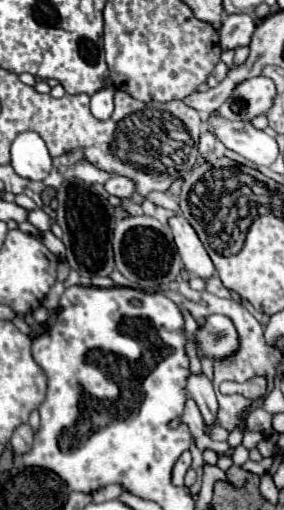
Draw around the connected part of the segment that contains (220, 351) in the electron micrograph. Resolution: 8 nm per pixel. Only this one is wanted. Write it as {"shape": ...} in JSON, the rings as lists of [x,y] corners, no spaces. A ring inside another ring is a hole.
{"shape":[[[214,314],[206,318],[206,324],[196,332],[196,346],[200,356],[224,358],[238,348],[238,334],[230,318]]]}

